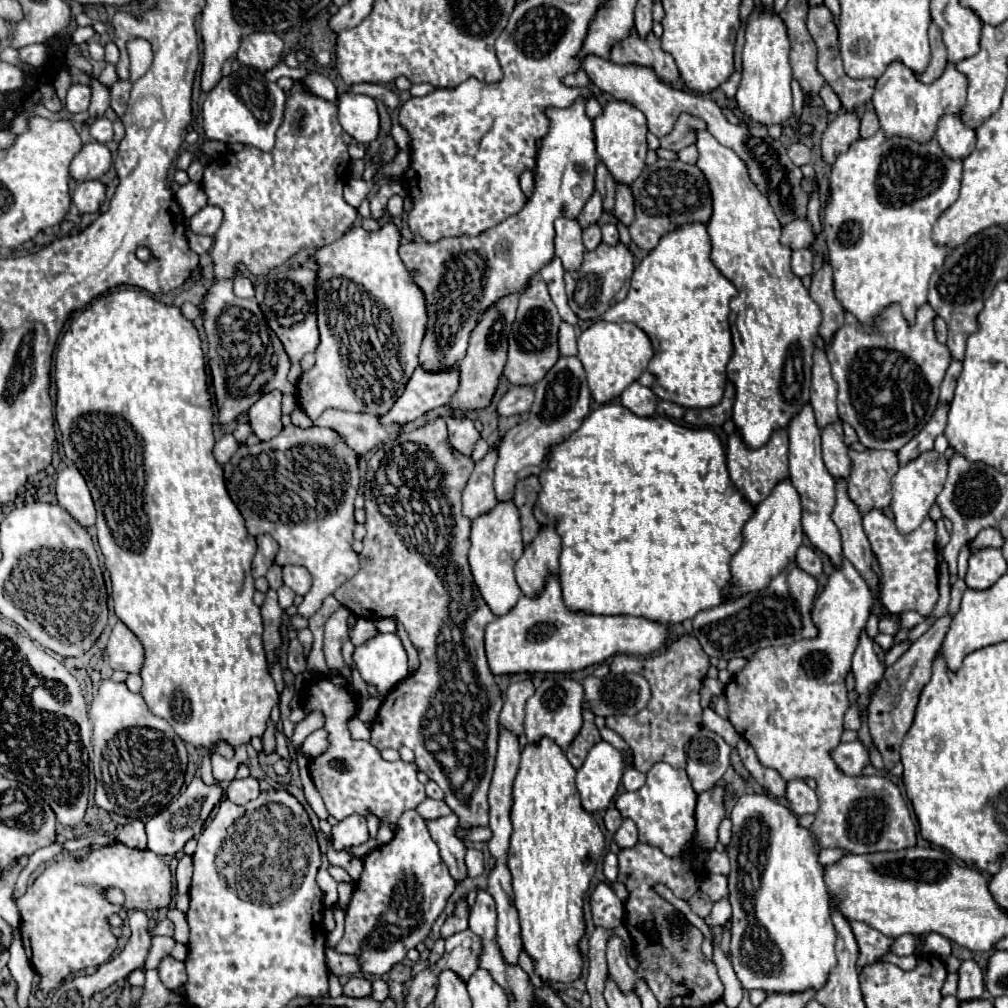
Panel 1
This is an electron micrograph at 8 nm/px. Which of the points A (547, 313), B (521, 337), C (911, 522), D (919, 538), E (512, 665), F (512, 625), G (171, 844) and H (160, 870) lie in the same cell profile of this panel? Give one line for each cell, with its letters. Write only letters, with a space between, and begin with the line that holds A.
A B
C
D
E F
G
H

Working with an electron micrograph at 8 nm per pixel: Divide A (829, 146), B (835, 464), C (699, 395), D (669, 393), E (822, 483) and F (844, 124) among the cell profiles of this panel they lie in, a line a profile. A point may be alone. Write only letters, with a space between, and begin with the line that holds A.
A F
B
C D
E

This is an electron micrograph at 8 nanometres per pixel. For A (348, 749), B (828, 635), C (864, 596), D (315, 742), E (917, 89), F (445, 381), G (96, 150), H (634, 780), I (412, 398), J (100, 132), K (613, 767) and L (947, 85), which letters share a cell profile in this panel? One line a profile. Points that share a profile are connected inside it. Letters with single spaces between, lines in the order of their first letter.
A
B C
D
E L
F I
G
H
J
K

